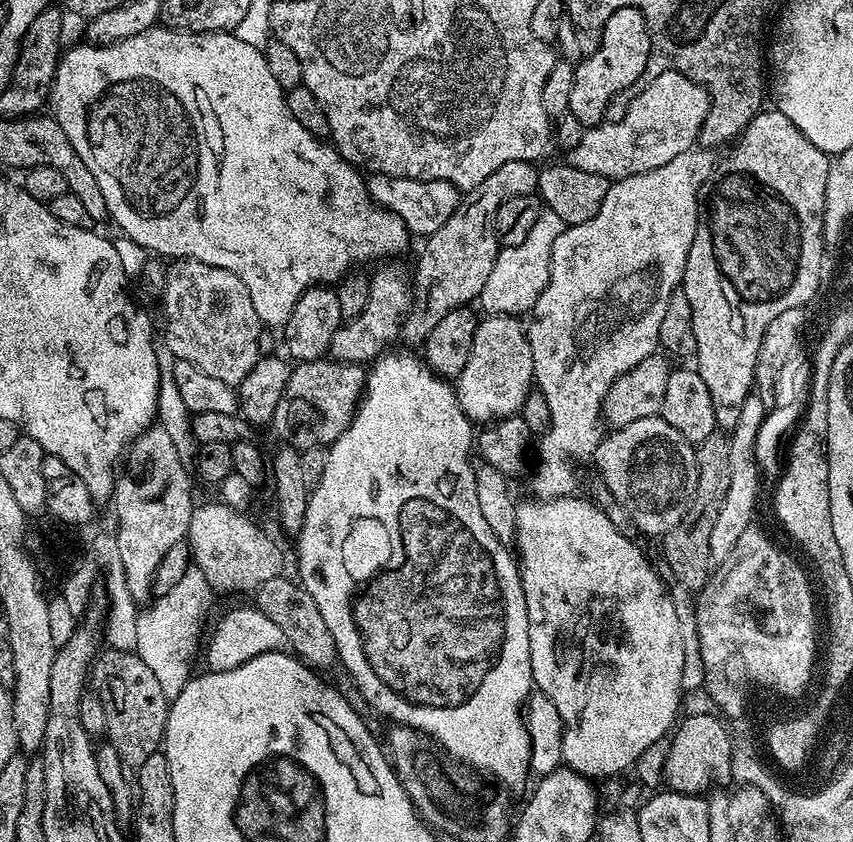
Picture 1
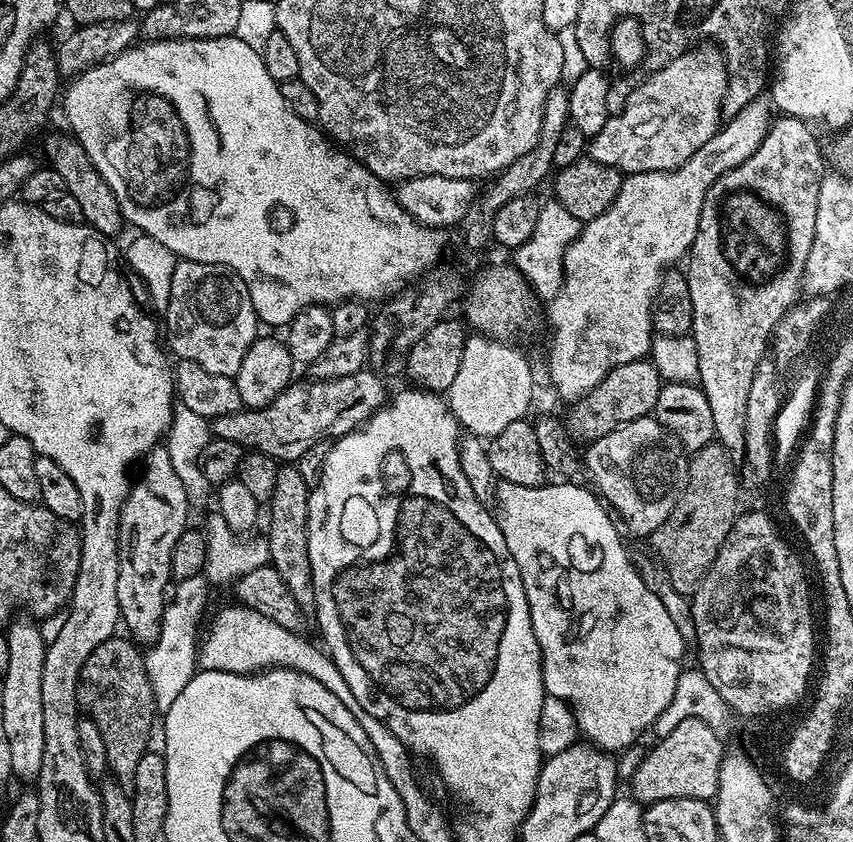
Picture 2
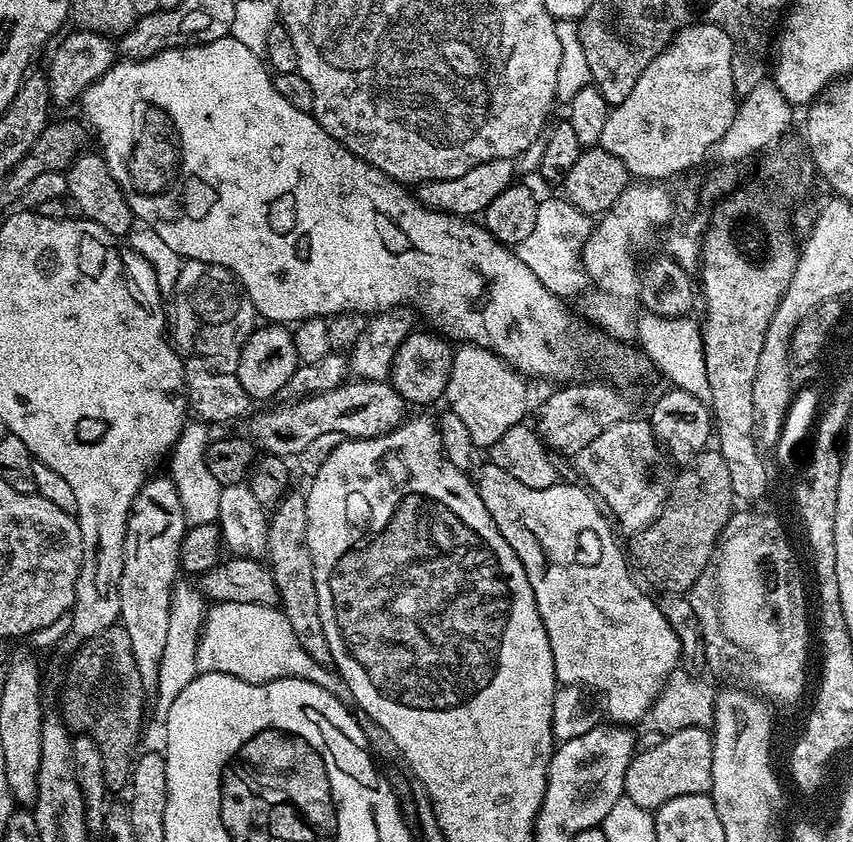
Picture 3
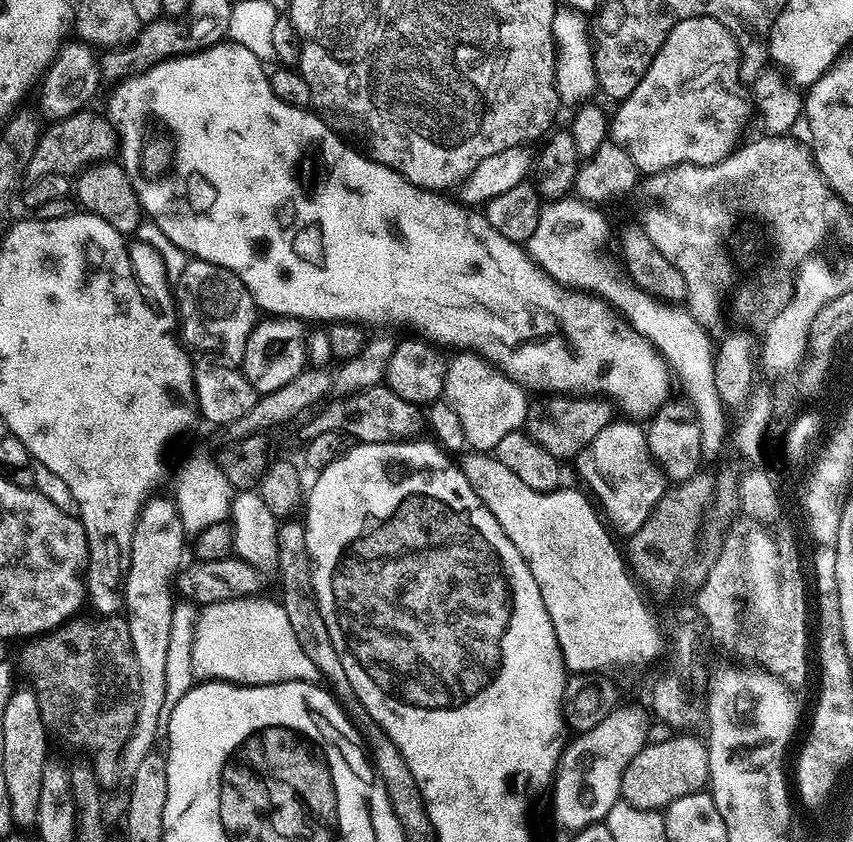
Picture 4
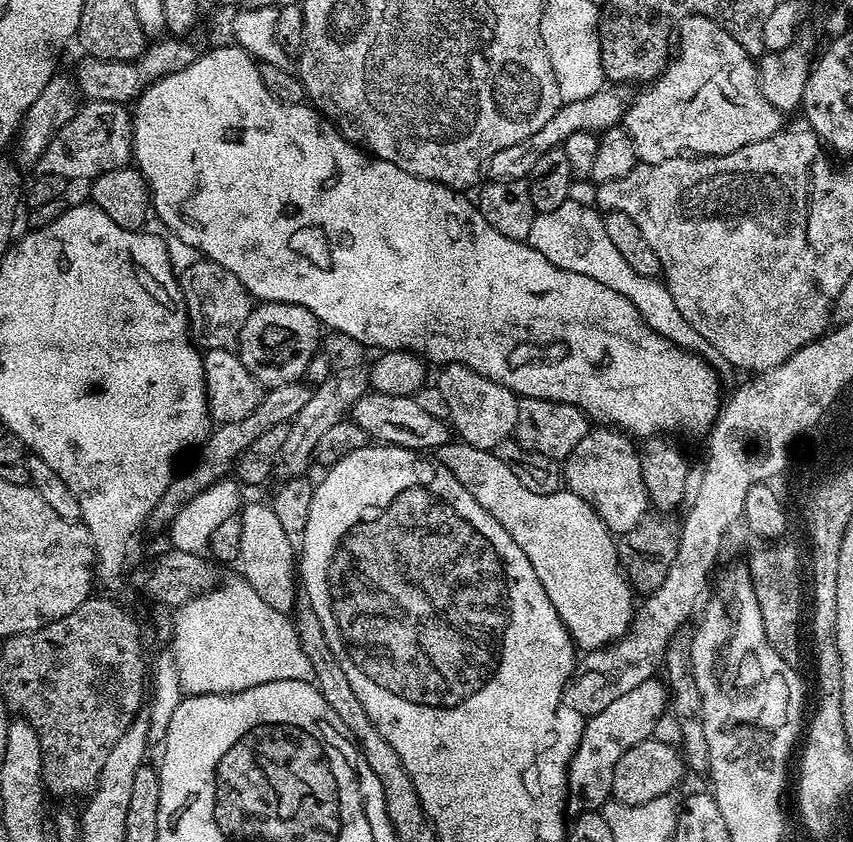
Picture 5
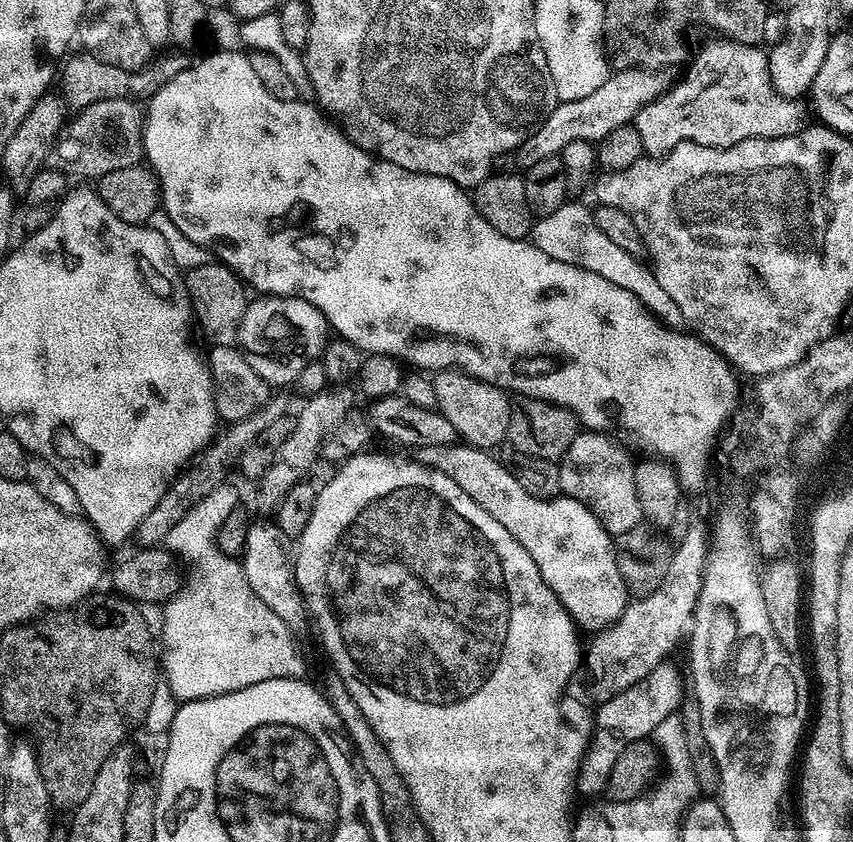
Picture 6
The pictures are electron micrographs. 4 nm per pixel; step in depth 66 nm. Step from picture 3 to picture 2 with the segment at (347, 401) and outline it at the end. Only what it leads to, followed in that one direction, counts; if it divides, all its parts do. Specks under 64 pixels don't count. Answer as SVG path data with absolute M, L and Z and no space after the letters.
M371 370L346 374L344 378L293 382L264 408L211 417L210 432L217 440L234 442L239 448L273 456L277 462L296 462L313 451L323 436L339 438L354 432L380 408L385 407L384 384Z

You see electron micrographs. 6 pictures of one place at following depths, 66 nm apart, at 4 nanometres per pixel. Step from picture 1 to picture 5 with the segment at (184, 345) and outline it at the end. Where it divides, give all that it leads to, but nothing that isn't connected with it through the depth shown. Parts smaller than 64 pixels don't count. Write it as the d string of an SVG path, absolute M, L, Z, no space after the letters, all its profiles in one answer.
M198 258L194 266L179 273L180 289L183 303L188 311L190 336L201 349L237 347L242 326L254 307L253 297L242 286L242 282L233 272L226 270L218 262L207 258Z

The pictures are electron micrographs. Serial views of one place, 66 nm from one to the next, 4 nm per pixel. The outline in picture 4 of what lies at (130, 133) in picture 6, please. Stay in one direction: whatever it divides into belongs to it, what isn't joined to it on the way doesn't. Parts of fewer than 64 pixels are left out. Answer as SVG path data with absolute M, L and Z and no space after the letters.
M87 108L75 112L66 119L53 121L41 133L40 140L35 146L34 155L27 164L25 177L29 181L49 174L62 174L70 178L84 171L85 168L103 163L115 155L119 143L117 129L107 115L103 113L100 115L93 110Z

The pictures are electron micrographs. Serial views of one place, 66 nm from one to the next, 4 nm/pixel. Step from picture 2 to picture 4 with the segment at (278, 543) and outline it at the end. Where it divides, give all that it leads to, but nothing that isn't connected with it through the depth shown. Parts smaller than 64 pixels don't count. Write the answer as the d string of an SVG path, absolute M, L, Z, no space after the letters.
M285 521L277 527L279 534L279 566L276 576L280 578L280 588L282 590L280 603L286 610L286 618L289 619L290 626L293 627L294 638L297 639L298 646L305 651L306 658L310 659L314 666L318 668L321 679L325 682L332 696L339 702L340 708L347 714L349 725L361 737L366 737L368 726L374 722L374 718L370 717L365 706L362 705L357 694L354 693L354 688L350 685L350 678L347 677L346 670L343 669L342 660L339 658L336 649L334 649L329 627L326 626L325 619L322 618L321 611L318 610L304 525L299 521L294 521Z

